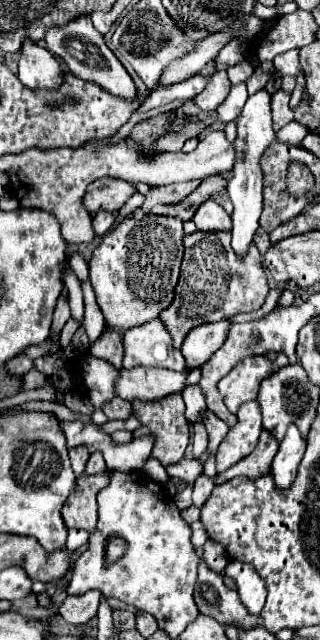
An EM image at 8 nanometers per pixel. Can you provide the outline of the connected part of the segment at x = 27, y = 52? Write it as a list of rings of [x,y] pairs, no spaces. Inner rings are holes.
[[[26,40],[20,50],[20,62],[18,62],[18,78],[28,88],[46,88],[52,90],[60,84],[62,68],[60,62],[42,46],[38,46],[34,40]]]

